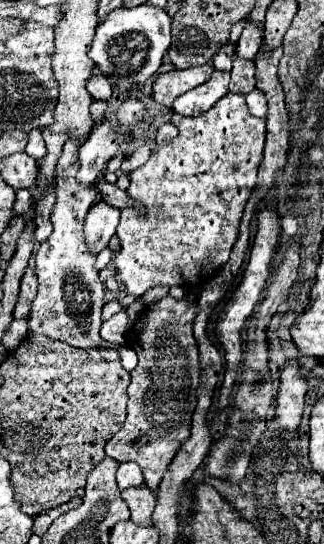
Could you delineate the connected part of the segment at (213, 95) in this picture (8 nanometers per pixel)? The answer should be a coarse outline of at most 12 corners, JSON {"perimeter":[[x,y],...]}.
{"perimeter":[[214,71],[180,95],[174,111],[196,117],[228,93],[230,73]]}

